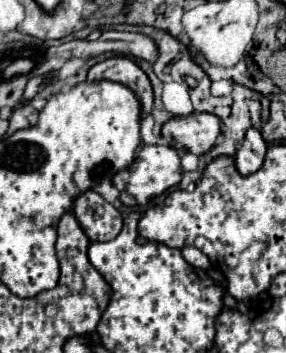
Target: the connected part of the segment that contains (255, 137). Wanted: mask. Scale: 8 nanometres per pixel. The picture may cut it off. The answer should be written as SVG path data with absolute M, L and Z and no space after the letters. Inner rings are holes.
M250 128L246 132L246 138L244 138L242 146L238 148L238 152L234 156L238 174L244 174L244 176L254 174L262 166L266 150L268 150L268 144L264 142L262 134L256 128Z

